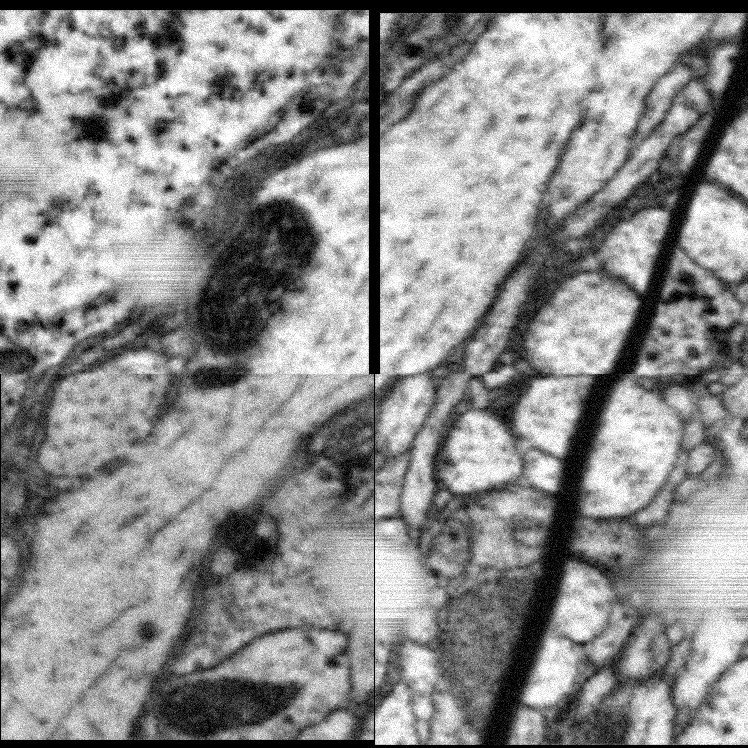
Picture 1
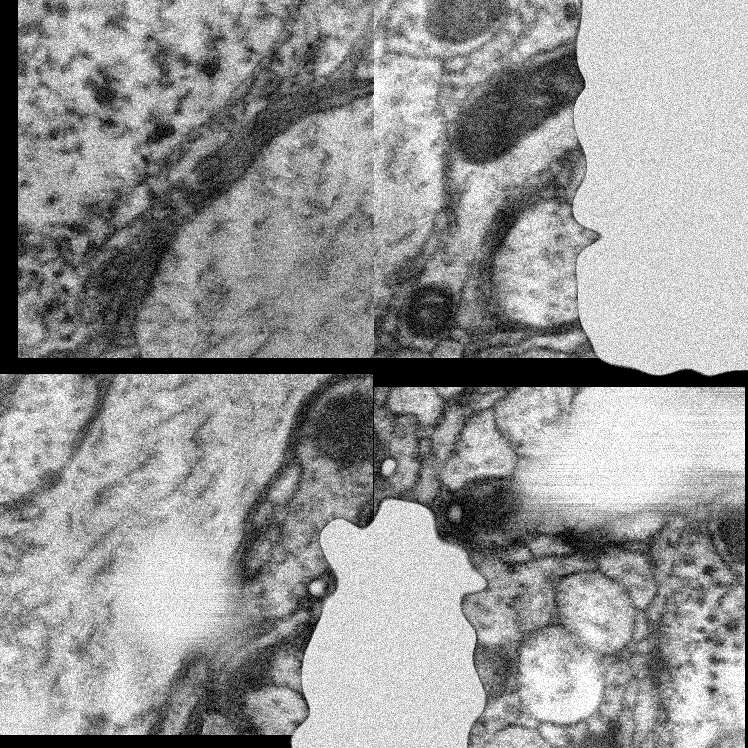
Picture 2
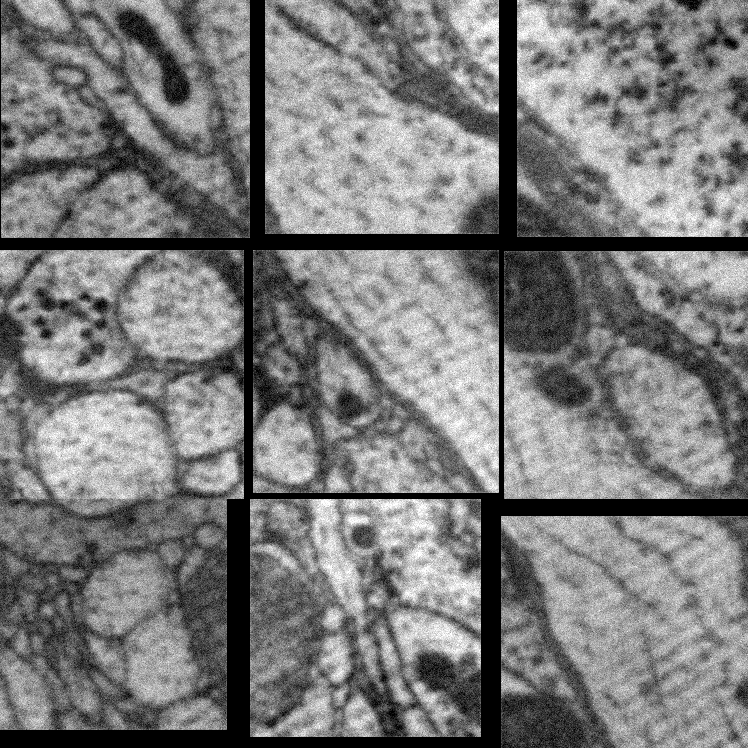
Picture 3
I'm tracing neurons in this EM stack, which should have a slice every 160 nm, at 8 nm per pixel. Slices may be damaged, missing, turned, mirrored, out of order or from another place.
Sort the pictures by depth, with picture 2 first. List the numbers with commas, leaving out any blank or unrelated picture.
2, 3, 1

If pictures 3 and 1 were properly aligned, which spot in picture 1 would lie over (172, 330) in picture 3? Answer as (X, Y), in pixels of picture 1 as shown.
(603, 352)

